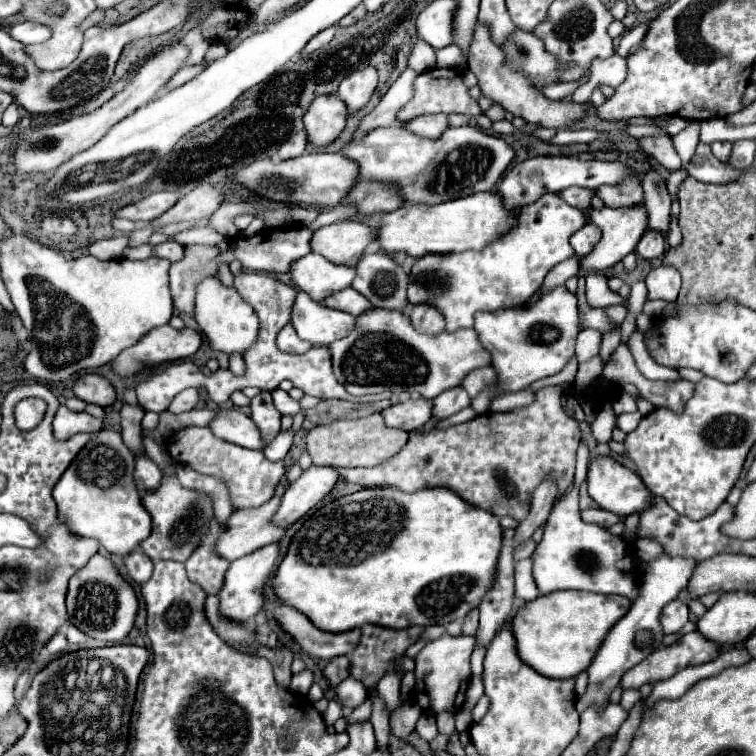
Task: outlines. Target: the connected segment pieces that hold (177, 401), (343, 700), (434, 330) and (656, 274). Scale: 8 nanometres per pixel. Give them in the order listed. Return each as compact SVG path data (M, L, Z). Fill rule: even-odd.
M184 389L184 391L180 391L180 393L172 399L168 411L170 411L170 413L192 411L192 409L196 407L196 403L198 403L198 397L200 397L200 395L198 395L198 389Z
M346 677L336 687L332 687L332 691L334 691L334 699L340 705L346 705L352 709L358 707L368 697L368 691L364 689L364 685L360 681L356 681L354 677Z
M414 305L410 307L410 319L412 325L418 333L426 333L426 335L438 335L444 331L444 321L442 321L442 313L438 313L436 309L430 309L430 305Z
M660 265L648 273L646 287L648 287L648 299L670 297L664 301L676 301L680 291L680 273L672 265Z

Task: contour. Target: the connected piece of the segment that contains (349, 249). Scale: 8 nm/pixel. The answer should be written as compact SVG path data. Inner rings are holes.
M346 219L318 229L312 237L312 251L332 263L354 267L368 243L374 239L376 231L372 227L354 219Z

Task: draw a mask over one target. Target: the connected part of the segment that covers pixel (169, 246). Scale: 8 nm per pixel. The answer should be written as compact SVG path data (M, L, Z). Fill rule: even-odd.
M176 241L162 243L162 245L156 245L156 255L166 257L166 259L170 259L174 263L174 261L180 261L184 257L184 247L180 243L176 243Z

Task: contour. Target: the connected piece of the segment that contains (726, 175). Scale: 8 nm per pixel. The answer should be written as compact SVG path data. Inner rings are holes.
M698 143L694 157L686 165L686 171L688 175L692 175L702 183L730 183L742 175L740 171L732 171L726 163L718 161L712 155L710 145L706 143Z

